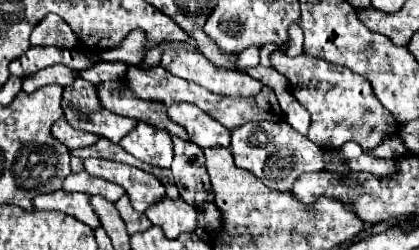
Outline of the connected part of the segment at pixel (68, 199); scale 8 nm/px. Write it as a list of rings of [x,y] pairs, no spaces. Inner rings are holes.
[[[50,193],[50,195],[38,195],[34,197],[32,205],[34,209],[48,209],[48,211],[62,211],[70,217],[76,217],[78,221],[90,225],[92,229],[98,227],[98,217],[94,217],[94,211],[90,209],[90,197],[84,193]]]

